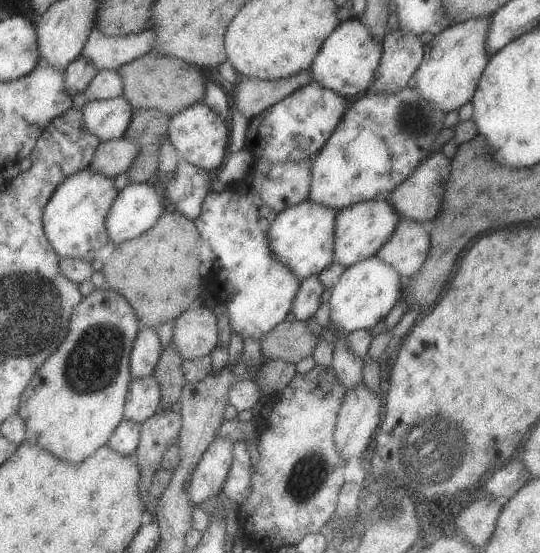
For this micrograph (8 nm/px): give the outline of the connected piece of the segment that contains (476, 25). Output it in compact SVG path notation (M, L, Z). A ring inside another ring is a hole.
M489 16L472 18L448 26L423 45L421 62L410 78L409 85L417 89L419 97L425 99L431 107L447 114L471 100L475 85L489 59L485 51L487 25L489 25Z

